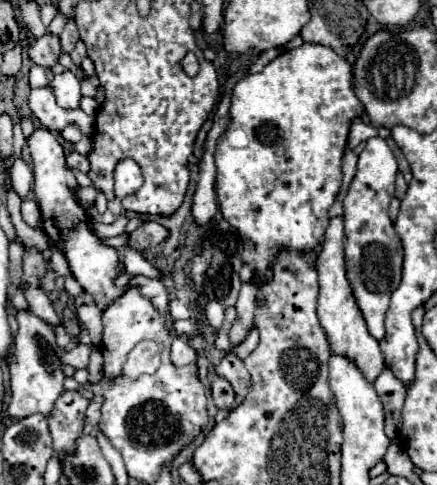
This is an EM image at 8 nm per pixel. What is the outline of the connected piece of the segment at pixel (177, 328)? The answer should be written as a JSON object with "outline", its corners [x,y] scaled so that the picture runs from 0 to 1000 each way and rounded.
{"outline":[[[403,658],[403,662],[394,662],[394,678],[403,691],[435,691],[444,682],[444,662],[439,658]]]}

